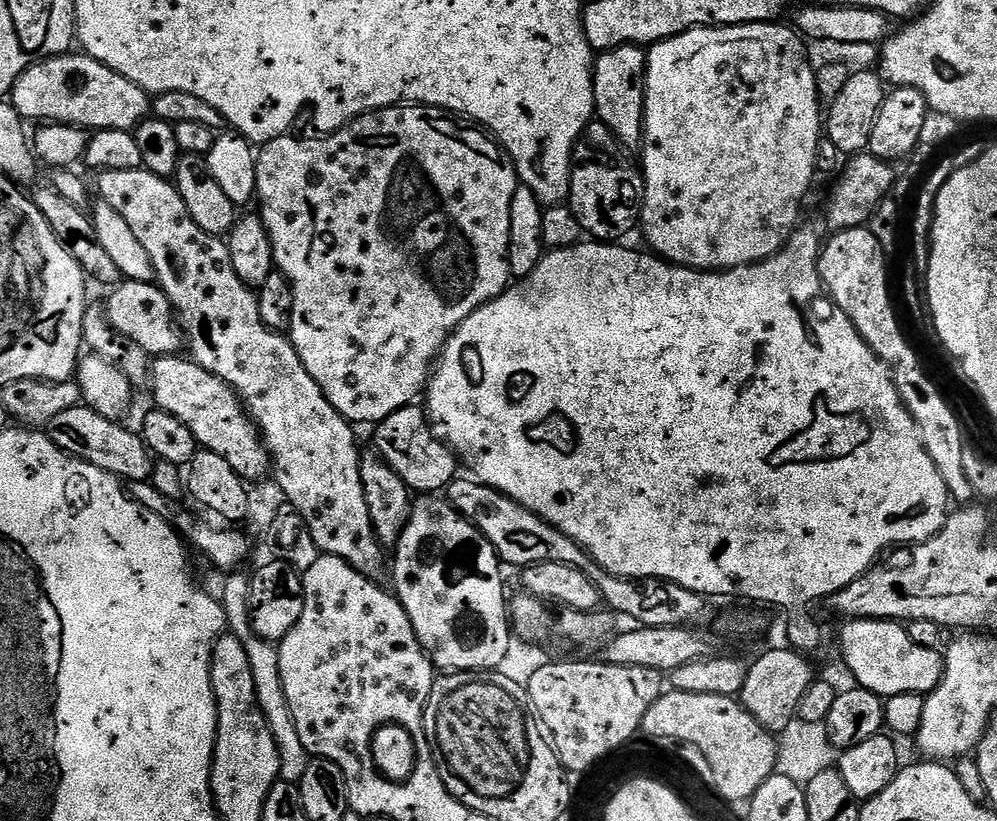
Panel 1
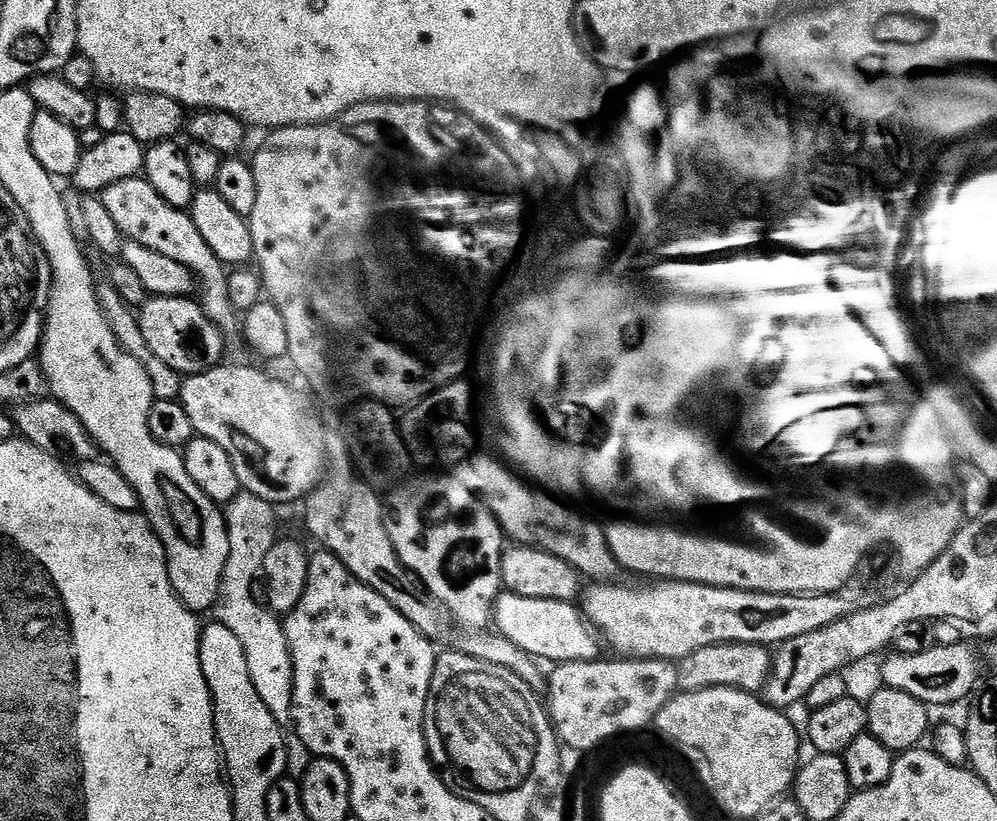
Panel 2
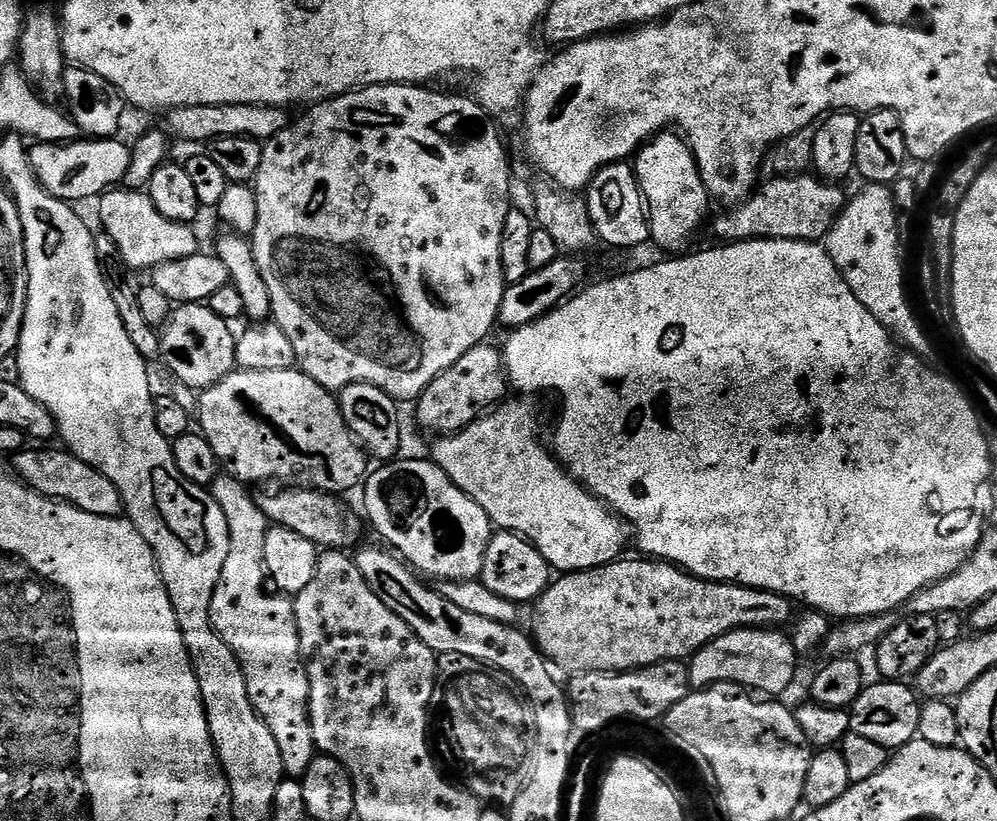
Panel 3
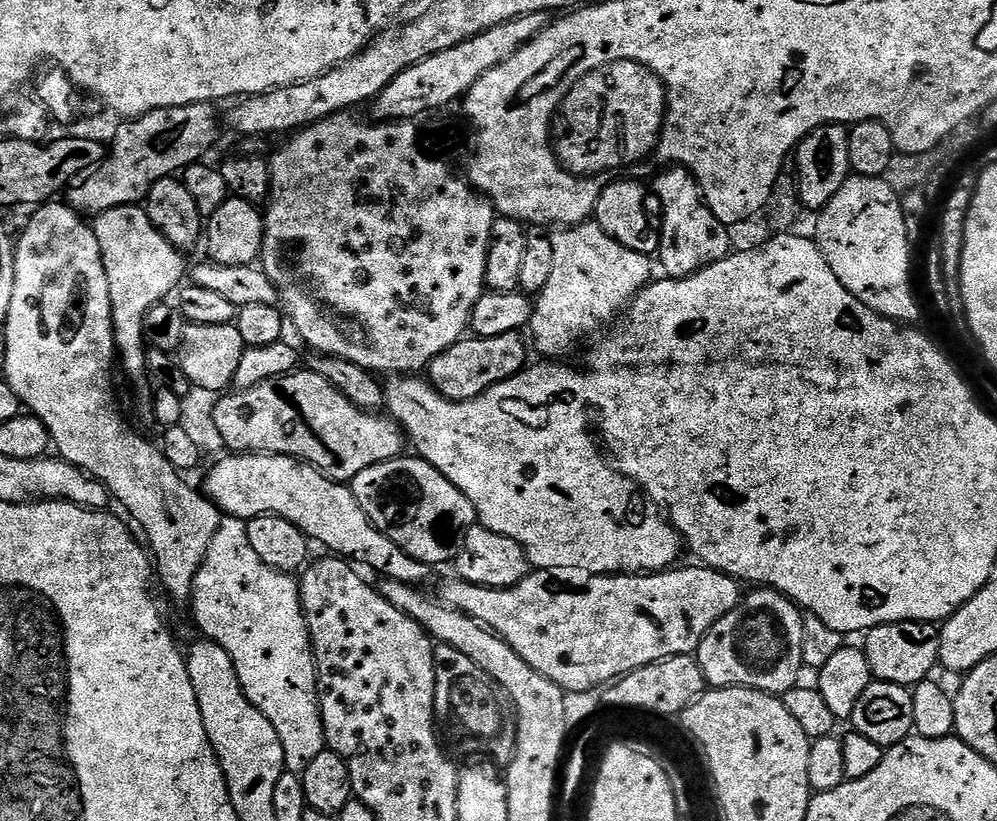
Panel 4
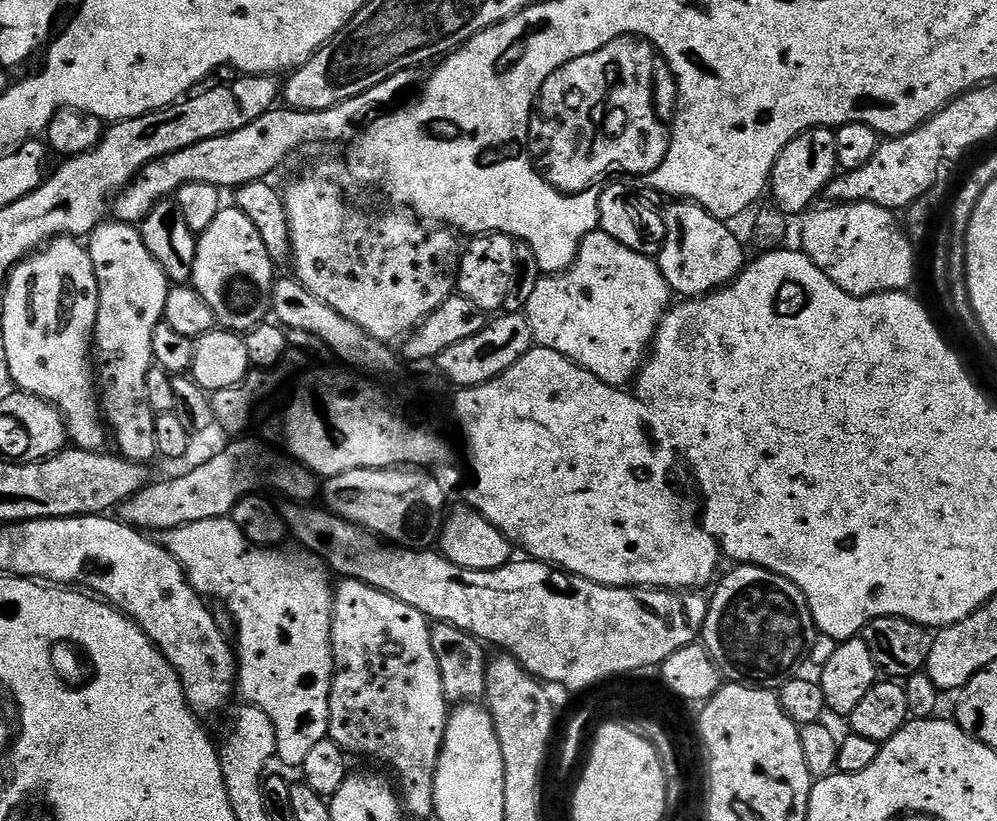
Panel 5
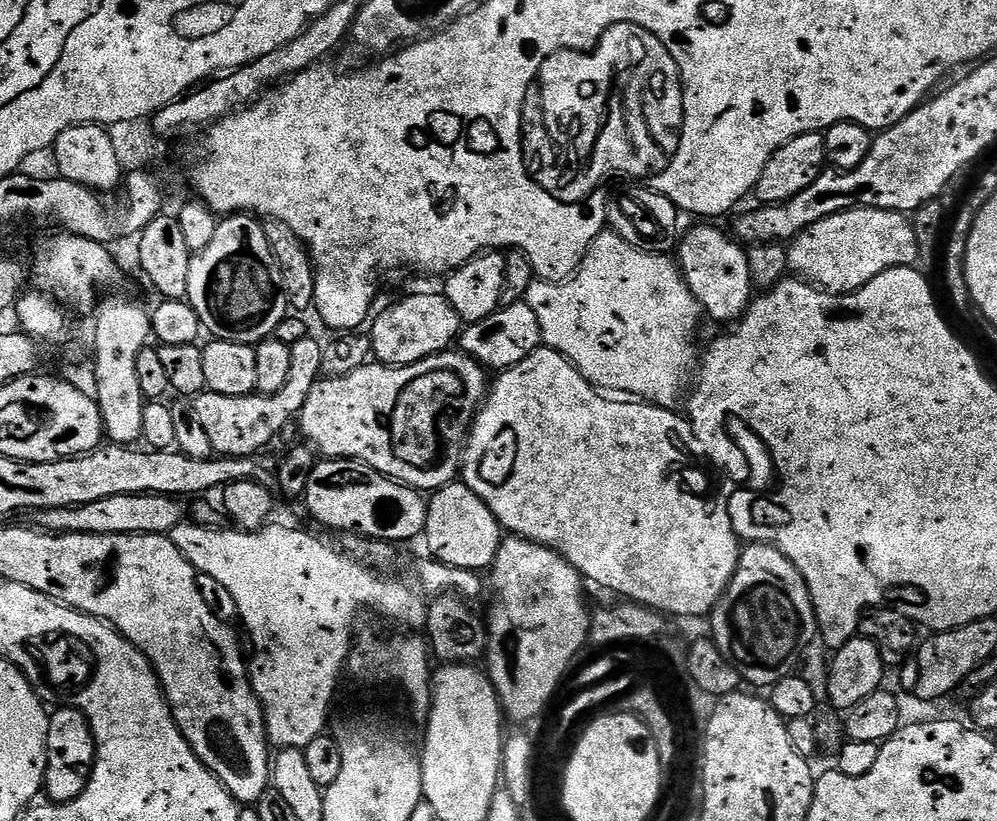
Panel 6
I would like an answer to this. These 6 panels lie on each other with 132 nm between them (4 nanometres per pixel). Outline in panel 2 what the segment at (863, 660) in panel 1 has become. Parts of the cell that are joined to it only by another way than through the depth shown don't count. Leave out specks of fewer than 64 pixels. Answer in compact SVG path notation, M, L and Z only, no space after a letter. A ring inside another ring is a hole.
M940 642L922 654L892 654L888 661L885 659L881 663L881 672L885 688L906 690L906 694L914 694L914 698L929 706L956 704L959 700L967 701L973 695L972 687L980 676L980 660L968 644Z

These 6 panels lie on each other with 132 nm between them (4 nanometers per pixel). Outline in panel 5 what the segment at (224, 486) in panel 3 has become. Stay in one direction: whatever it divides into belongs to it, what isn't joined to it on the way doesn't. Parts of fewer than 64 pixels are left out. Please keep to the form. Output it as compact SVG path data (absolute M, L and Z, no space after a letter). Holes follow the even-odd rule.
M231 518L190 522L155 533L154 539L184 567L184 573L194 591L205 598L216 595L228 607L228 612L236 623L234 655L238 661L239 695L241 692L251 707L262 710L262 714L266 714L266 718L274 722L275 759L281 760L288 768L303 769L311 748L316 743L329 739L332 685L330 622L334 580L324 561L303 550L283 552L285 549L280 546L255 547Z

